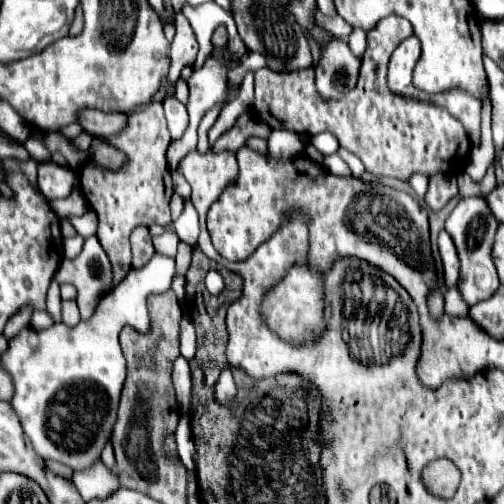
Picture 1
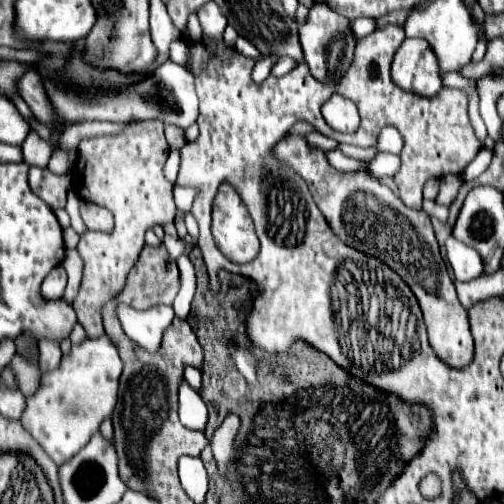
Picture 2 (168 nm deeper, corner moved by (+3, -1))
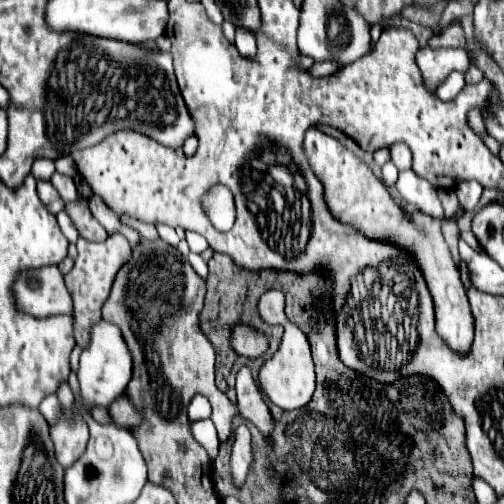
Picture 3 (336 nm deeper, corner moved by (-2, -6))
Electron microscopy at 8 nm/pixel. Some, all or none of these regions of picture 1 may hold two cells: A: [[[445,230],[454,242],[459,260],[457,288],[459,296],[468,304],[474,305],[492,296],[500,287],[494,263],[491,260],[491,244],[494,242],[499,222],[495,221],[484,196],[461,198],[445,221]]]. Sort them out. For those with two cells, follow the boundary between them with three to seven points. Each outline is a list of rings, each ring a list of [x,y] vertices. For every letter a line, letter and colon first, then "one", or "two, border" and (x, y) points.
A: one

